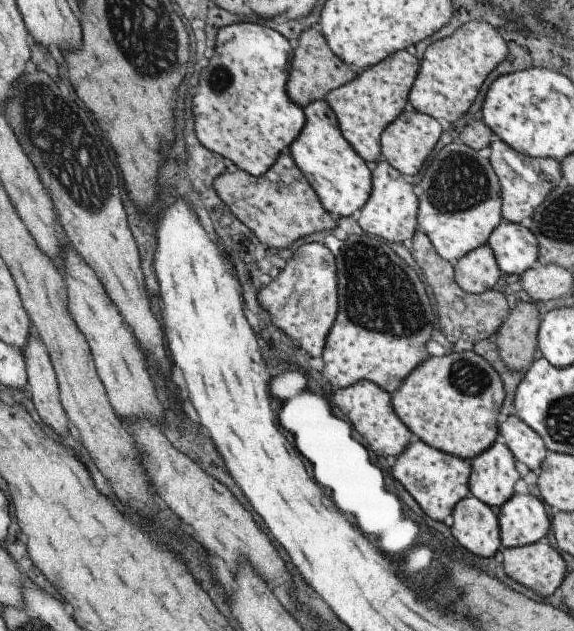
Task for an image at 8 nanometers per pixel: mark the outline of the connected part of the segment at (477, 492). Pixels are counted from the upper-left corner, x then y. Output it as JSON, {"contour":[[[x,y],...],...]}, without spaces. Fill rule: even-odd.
{"contour":[[[495,442],[471,460],[471,468],[470,492],[484,504],[497,511],[514,496],[514,486],[520,480],[520,474],[516,470],[516,458],[507,444]]]}

